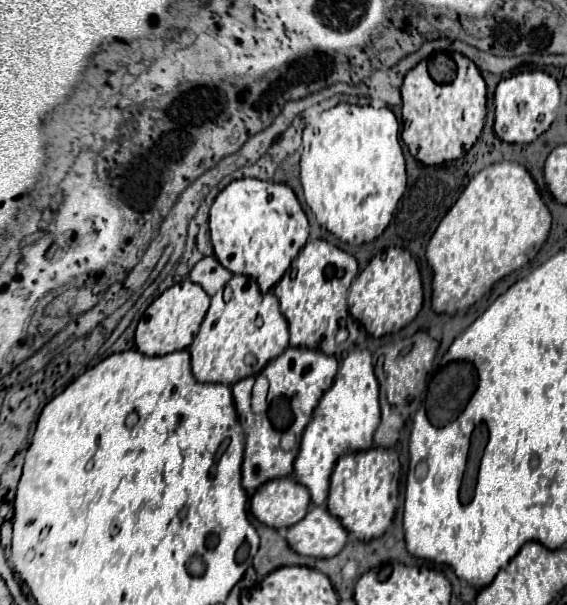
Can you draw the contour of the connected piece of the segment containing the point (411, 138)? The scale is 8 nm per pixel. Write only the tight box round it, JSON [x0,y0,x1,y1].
[402,53,486,165]

